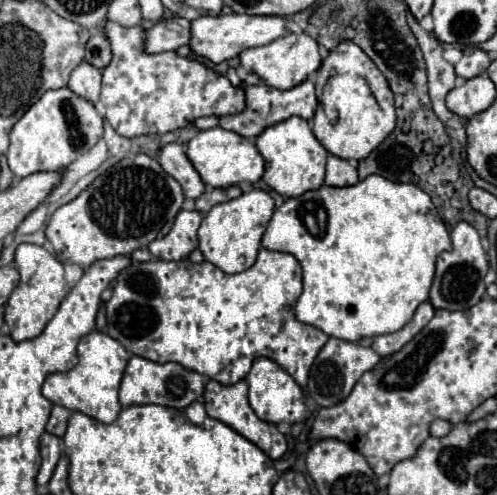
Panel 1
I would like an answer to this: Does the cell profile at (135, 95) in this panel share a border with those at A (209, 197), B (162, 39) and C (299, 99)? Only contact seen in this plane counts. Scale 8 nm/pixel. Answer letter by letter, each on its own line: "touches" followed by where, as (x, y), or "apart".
A: apart
B: touches (153, 53)
C: touches (240, 111)

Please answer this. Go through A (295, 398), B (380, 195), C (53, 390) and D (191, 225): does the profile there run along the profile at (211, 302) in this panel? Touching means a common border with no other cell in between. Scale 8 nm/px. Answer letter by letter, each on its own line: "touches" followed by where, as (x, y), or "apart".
A: touches (279, 365)
B: touches (302, 289)
C: touches (118, 341)
D: touches (170, 260)

